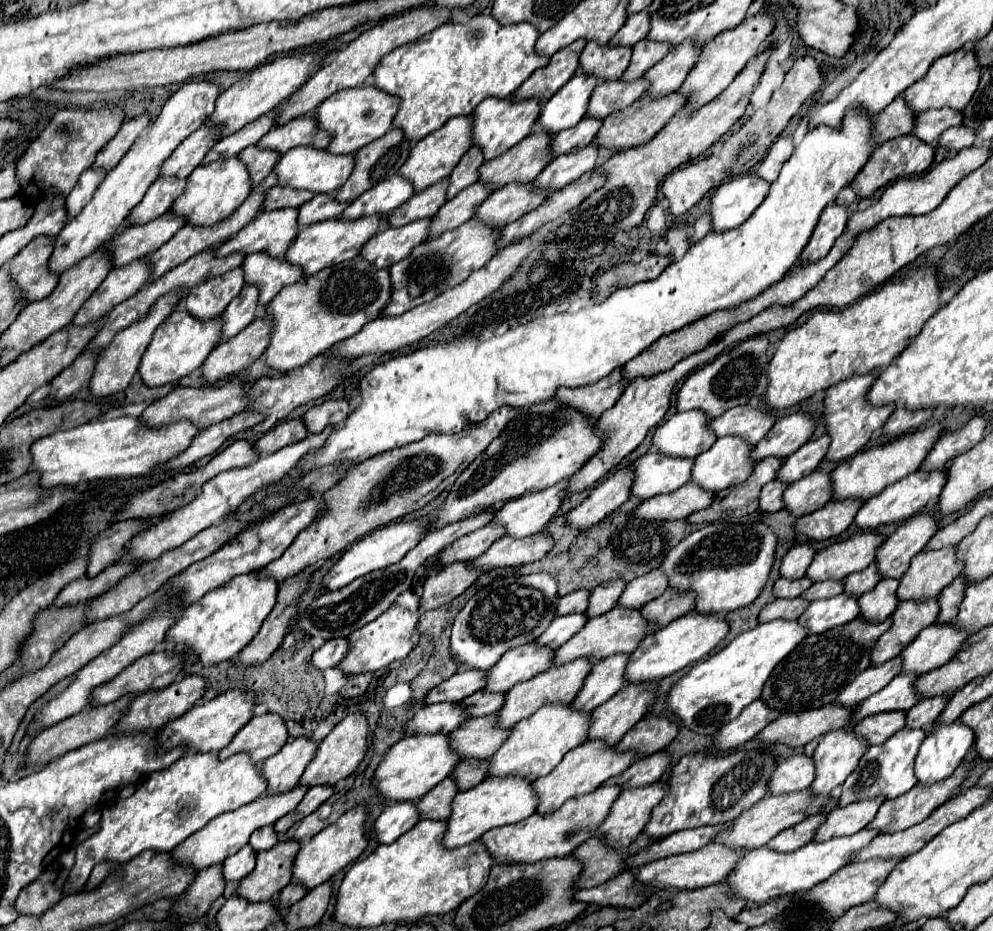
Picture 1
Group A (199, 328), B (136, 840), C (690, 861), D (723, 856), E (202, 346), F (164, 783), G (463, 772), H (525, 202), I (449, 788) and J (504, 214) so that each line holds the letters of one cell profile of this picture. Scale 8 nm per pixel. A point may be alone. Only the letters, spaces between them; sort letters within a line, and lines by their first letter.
A E
B F
C D
G
H J
I

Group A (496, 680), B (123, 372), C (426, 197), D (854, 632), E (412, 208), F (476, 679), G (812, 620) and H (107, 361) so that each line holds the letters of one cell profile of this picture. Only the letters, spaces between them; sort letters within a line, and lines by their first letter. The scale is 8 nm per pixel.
A
B H
C E
D
F
G

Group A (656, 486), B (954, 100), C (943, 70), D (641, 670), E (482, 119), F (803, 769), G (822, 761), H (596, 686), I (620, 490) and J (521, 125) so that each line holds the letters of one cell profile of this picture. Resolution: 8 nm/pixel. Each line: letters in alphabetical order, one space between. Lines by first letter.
A
B C
D
E J
F
G
H
I

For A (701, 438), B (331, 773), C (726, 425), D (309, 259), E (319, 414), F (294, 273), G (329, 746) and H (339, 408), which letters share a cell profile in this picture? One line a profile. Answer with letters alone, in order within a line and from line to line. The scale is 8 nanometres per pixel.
A
B G
C
D
E H
F

